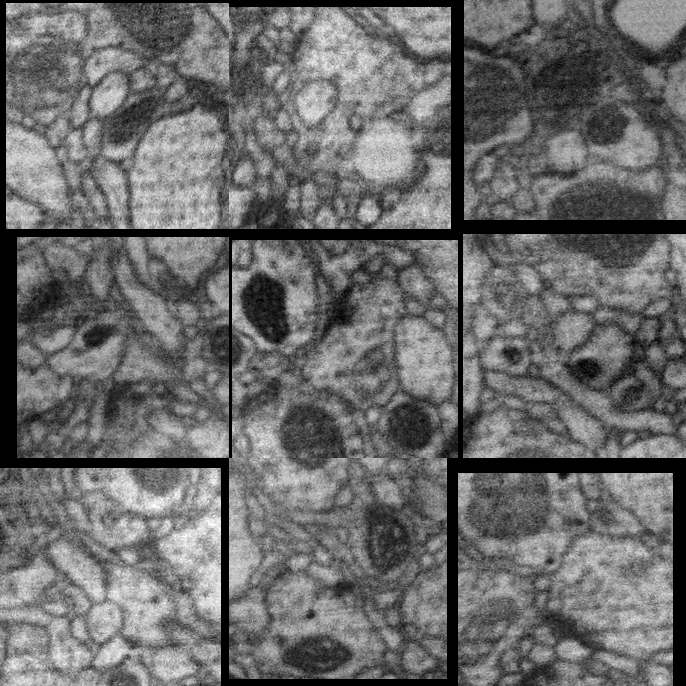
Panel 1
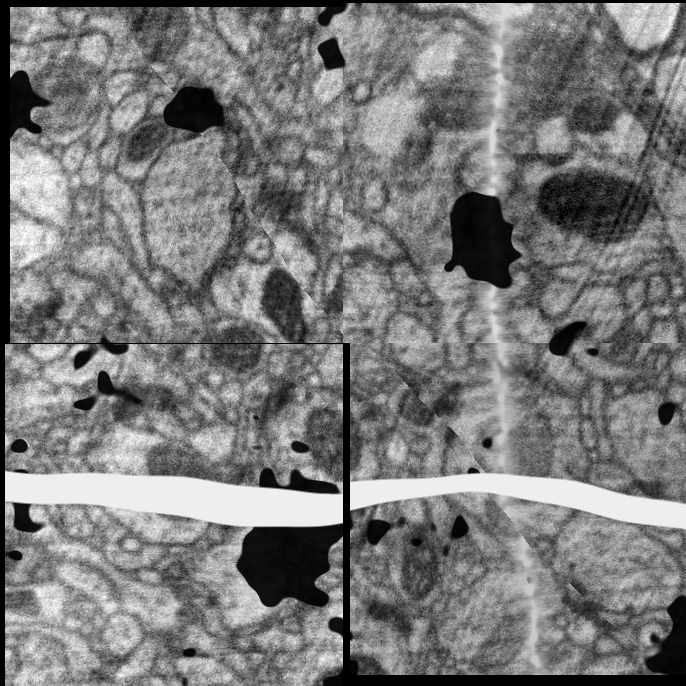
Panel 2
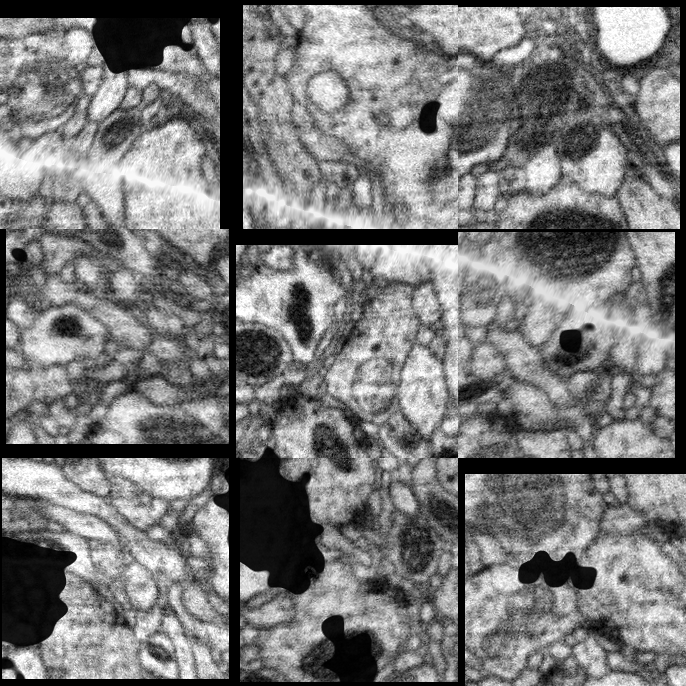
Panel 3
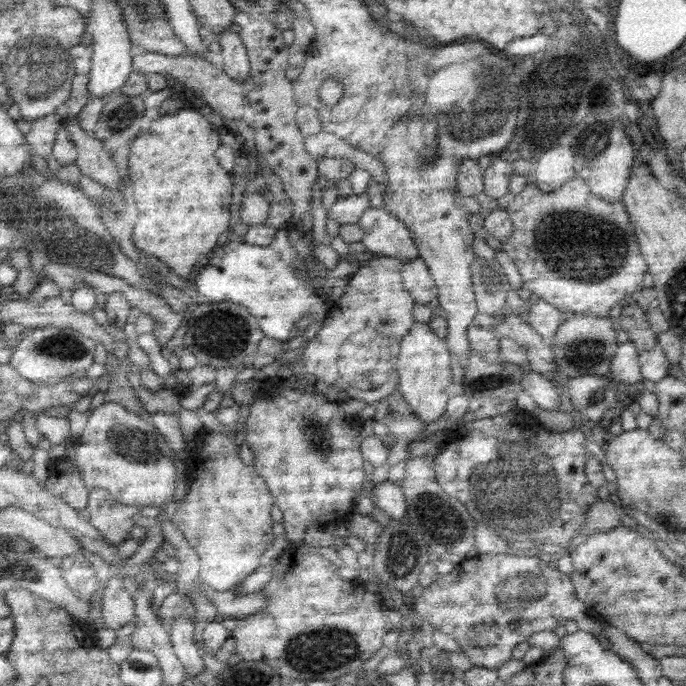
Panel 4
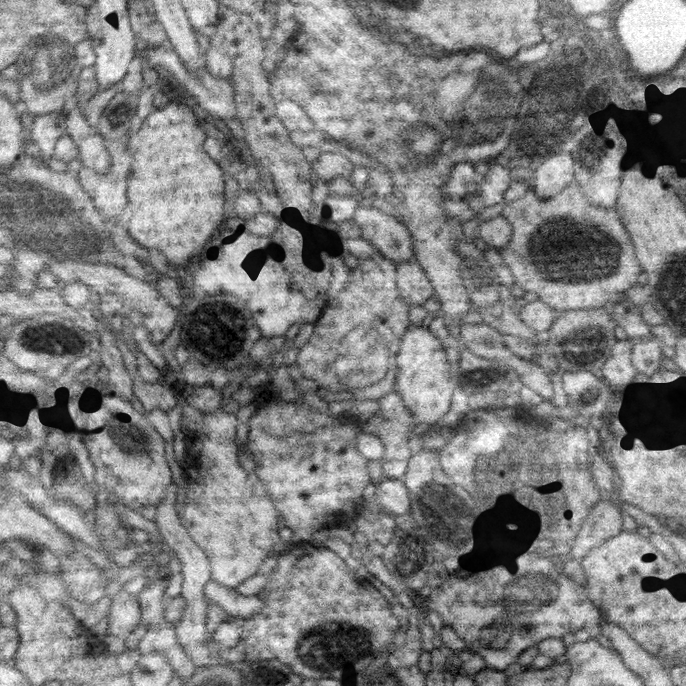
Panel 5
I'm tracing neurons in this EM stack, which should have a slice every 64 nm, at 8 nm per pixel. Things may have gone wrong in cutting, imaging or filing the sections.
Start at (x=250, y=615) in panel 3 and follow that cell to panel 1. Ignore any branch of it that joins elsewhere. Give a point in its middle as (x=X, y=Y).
(x=250, y=615)

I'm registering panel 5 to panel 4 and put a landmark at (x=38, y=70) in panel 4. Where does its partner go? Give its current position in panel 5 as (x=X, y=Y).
(x=47, y=67)

